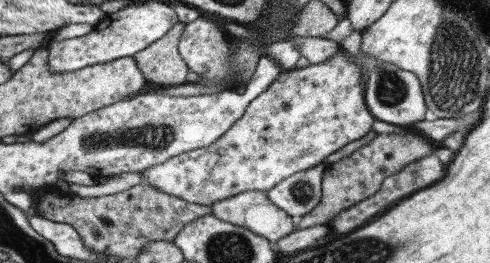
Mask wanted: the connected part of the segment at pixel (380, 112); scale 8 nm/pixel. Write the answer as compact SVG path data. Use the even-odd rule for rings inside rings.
M352 31L349 36L343 38L338 45L346 53L354 53L362 65L366 65L367 79L364 86L364 102L374 119L390 123L397 128L401 125L409 125L425 119L426 103L422 96L419 80L414 73L399 69L396 65L376 60L371 56L364 56L360 52L361 34Z

